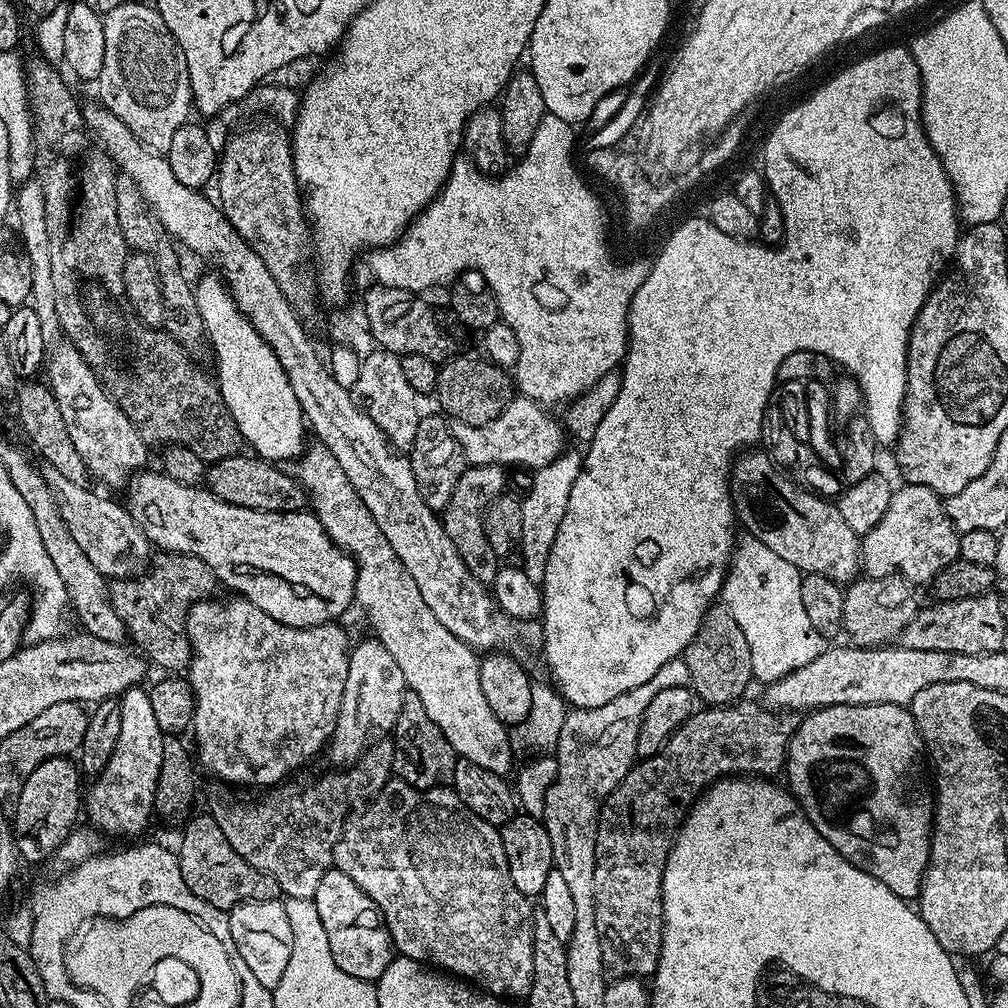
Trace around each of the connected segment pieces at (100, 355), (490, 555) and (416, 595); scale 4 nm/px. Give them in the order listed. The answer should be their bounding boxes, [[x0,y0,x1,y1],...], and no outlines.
[[26,54,242,462],[442,464,505,585],[294,442,514,777]]

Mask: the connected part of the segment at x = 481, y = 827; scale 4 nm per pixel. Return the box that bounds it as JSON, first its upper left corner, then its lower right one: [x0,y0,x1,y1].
[332,778,534,997]

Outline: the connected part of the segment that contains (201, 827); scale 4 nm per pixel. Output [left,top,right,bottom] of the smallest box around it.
[178,814,281,910]

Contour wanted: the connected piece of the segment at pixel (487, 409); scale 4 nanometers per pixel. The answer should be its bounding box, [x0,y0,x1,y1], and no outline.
[434,354,514,426]

